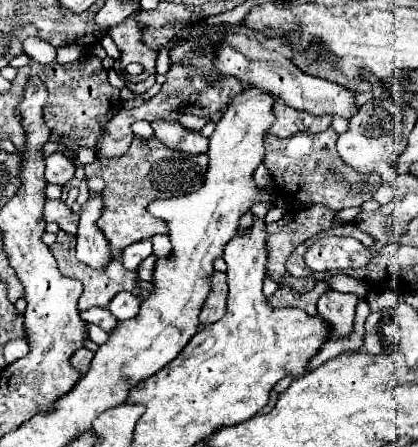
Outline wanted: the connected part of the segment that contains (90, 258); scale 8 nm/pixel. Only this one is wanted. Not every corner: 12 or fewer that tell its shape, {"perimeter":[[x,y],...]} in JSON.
{"perimeter":[[99,193],[81,205],[77,259],[101,269],[111,249],[97,227]]}

